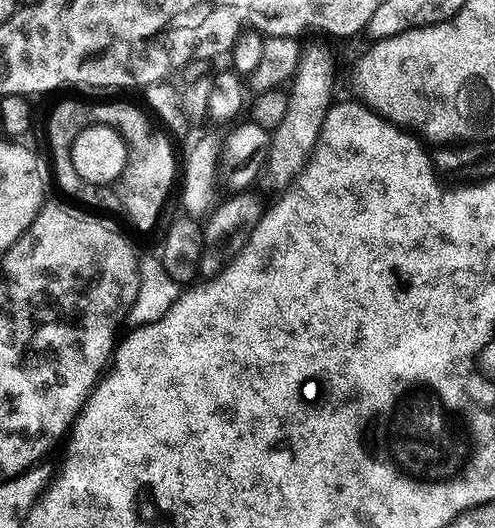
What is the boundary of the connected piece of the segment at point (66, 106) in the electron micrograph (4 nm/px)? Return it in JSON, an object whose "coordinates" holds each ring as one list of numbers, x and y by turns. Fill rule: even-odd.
{"coordinates":[[64,99,48,115,48,151,52,154,50,171,54,176,55,186,57,183,69,195,65,195,69,200,85,208,99,209,104,213,116,213,112,211,119,212,121,205,120,197,115,190,111,186,99,187,90,181,82,181,82,177,78,177,77,171,74,170,74,161,70,157,74,137,78,137,82,129,93,127,96,123,107,127,136,127,136,135,144,135,144,131,148,131,154,123,132,103,83,103,80,99]]}

